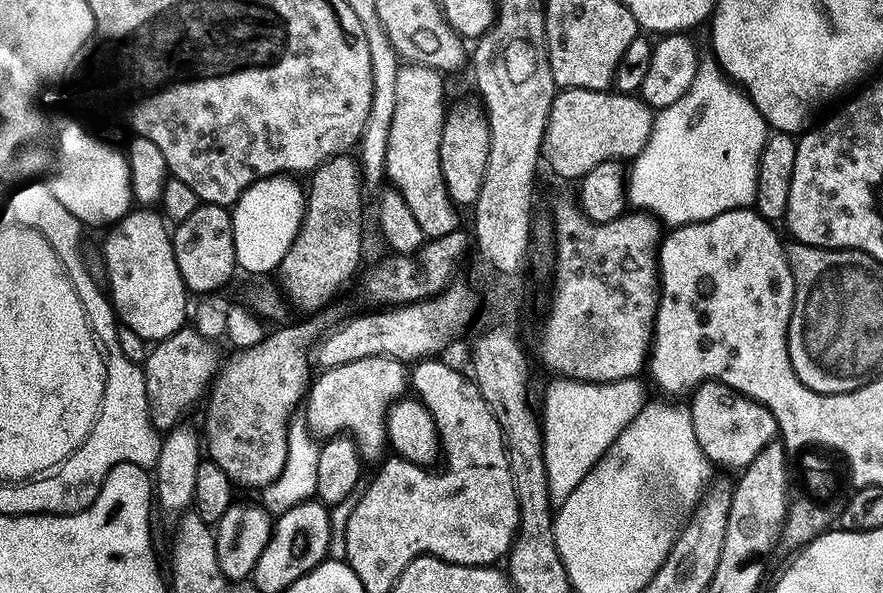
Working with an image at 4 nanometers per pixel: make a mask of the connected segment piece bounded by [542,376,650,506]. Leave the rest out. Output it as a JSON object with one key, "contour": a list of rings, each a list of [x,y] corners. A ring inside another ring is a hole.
{"contour":[[[631,376],[625,380],[611,380],[608,384],[594,384],[587,380],[553,379],[553,384],[544,392],[544,408],[542,404],[542,427],[544,429],[544,461],[546,462],[546,478],[548,493],[553,505],[560,505],[570,498],[574,486],[586,478],[586,474],[604,456],[607,448],[630,426],[644,405],[649,403],[648,388],[640,376]]]}

